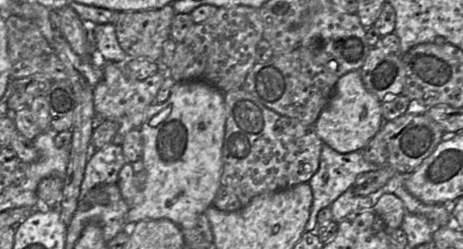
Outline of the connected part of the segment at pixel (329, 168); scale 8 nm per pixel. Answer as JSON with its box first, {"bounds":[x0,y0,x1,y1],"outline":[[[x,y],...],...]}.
{"bounds":[305,143,386,231],"outline":[[[323,143],[318,170],[308,181],[313,201],[305,231],[314,229],[318,212],[329,207],[341,194],[351,188],[359,174],[377,171],[384,166],[386,165],[366,161],[361,151],[339,153]]]}

